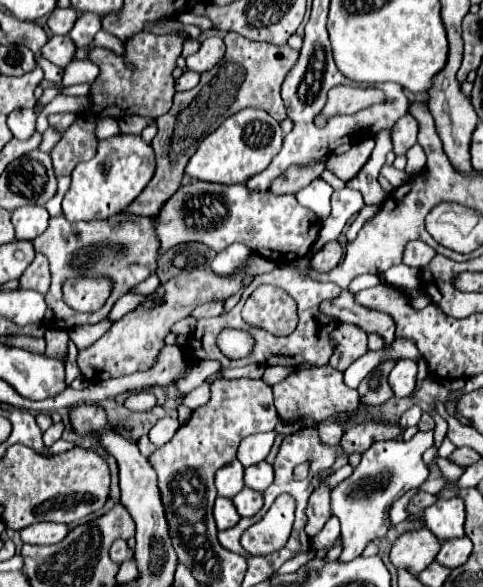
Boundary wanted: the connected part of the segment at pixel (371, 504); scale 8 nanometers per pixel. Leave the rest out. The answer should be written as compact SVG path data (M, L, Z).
M433 430L417 432L411 440L381 440L375 442L361 458L359 466L353 470L349 478L337 484L331 490L331 514L341 522L341 540L343 552L337 558L339 562L349 562L361 556L363 548L375 540L383 538L391 528L389 510L393 502L397 502L411 488L421 486L429 468L423 462L423 452L433 444Z

